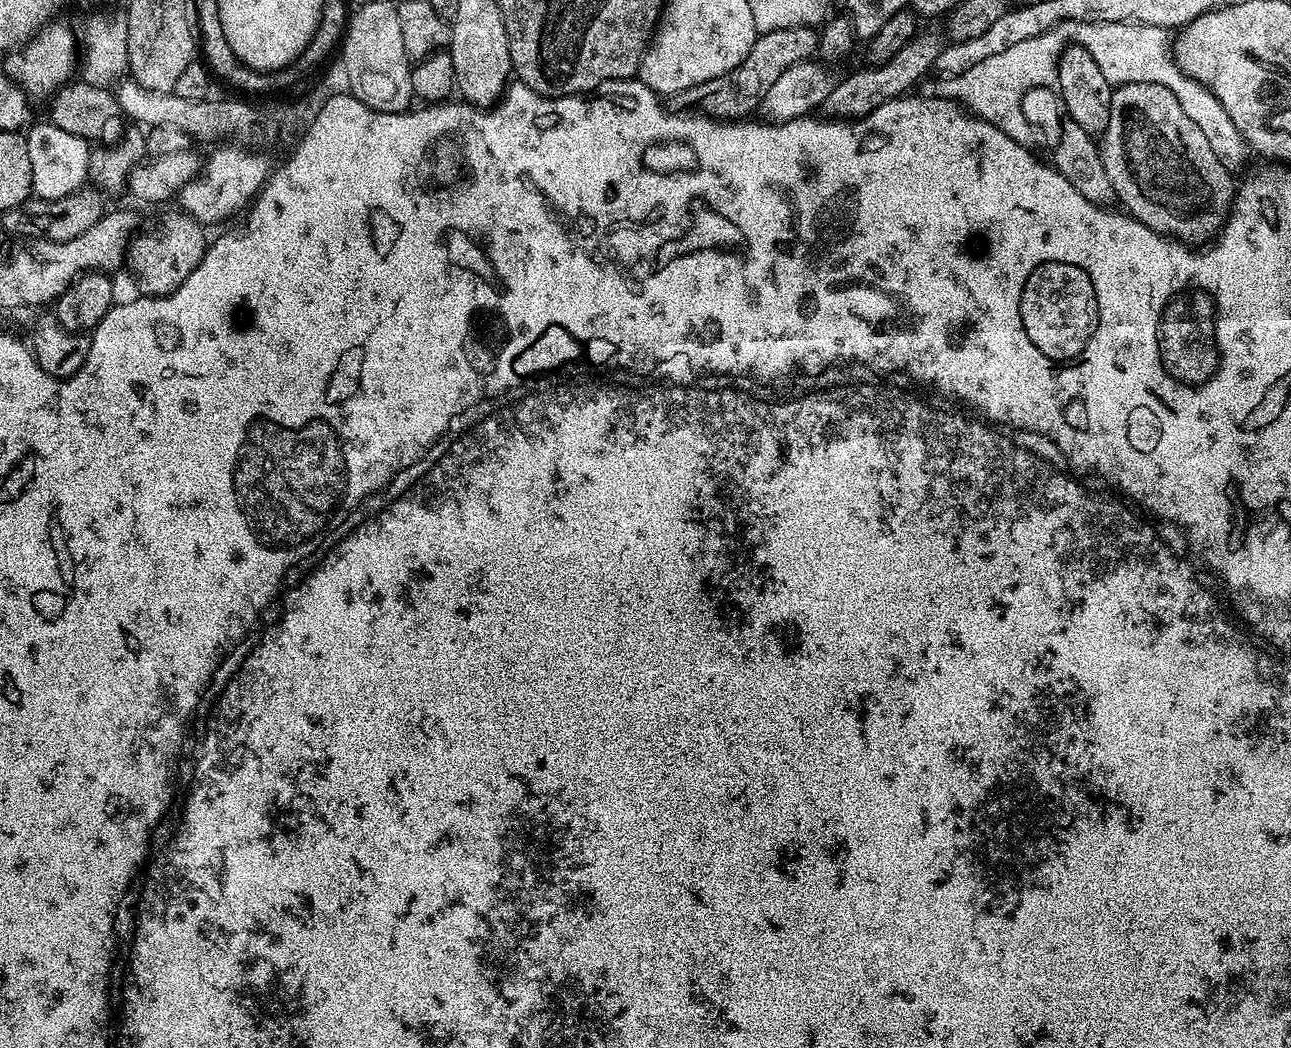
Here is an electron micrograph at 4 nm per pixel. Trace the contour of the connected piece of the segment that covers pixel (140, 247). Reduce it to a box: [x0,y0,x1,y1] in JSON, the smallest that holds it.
[126,212,210,296]

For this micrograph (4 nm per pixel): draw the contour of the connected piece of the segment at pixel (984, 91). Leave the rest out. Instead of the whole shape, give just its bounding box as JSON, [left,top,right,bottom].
[927,20,1250,170]

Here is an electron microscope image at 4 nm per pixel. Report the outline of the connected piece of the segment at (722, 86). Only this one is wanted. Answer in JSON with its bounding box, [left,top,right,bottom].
[667,26,820,122]

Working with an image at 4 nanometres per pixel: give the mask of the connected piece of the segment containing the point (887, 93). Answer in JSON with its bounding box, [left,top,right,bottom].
[823,31,942,118]

